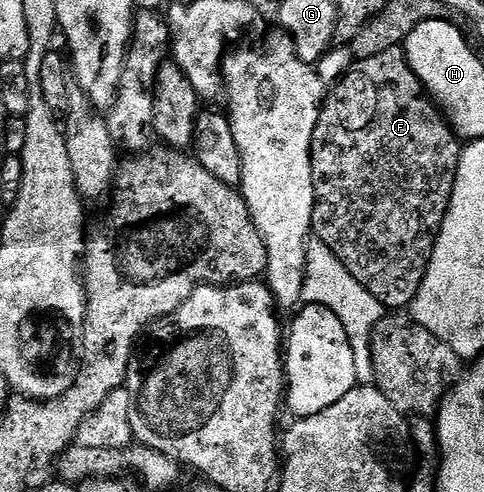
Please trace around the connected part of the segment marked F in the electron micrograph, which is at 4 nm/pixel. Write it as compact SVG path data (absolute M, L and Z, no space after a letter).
M403 47L385 50L382 54L365 60L356 60L343 79L327 93L326 103L323 110L320 111L318 126L314 130L312 139L312 177L316 191L312 232L315 239L330 246L330 250L346 266L346 270L350 270L350 274L354 274L354 278L358 278L358 282L362 282L362 286L366 286L366 290L370 290L370 294L374 294L374 298L378 298L378 302L384 305L385 309L407 309L426 278L428 263L436 245L436 236L440 232L440 227L450 206L461 151L460 137L453 132L444 113L426 95L424 83L416 77L414 70L408 65L408 53L404 51Z

